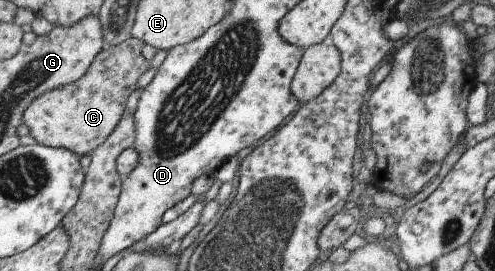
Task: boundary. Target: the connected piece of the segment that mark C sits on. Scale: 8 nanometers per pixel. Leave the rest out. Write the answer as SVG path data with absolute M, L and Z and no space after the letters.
M132 38L113 47L104 47L83 77L65 87L49 89L31 101L21 115L21 123L28 127L29 134L37 144L64 148L79 157L91 154L113 133L139 77L151 65L143 57L144 46L143 41Z

